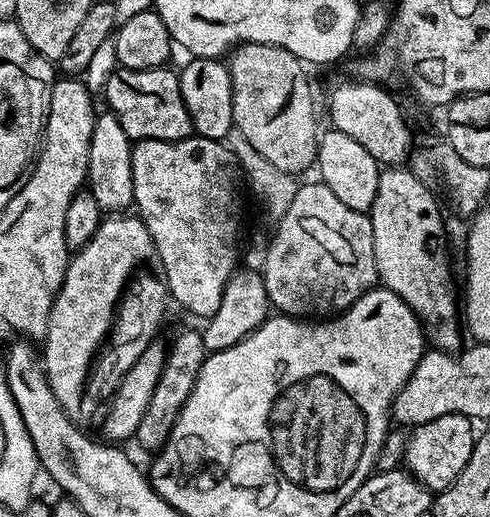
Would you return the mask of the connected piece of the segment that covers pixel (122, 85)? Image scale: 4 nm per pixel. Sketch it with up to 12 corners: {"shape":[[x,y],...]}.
{"shape":[[170,66],[119,67],[103,86],[132,141],[193,135]]}

